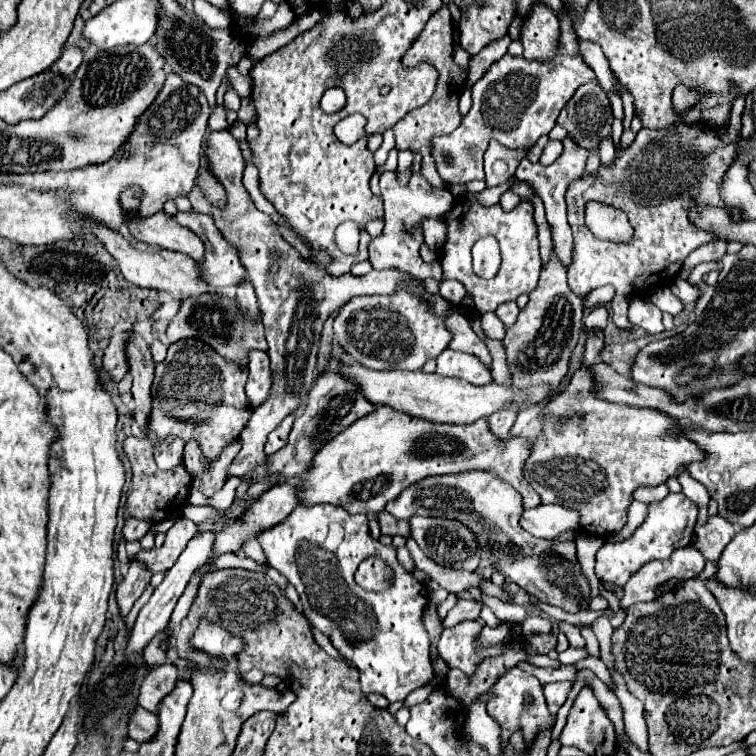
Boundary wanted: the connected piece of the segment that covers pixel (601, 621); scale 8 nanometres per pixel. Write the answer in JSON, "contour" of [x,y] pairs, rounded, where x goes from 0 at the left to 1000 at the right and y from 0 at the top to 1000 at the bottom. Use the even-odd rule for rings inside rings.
{"contour":[[[796,815],[788,819],[784,824],[784,836],[787,837],[794,854],[794,869],[799,874],[800,880],[807,884],[807,873],[810,873],[810,851],[808,840],[812,831],[810,829],[806,817]]]}

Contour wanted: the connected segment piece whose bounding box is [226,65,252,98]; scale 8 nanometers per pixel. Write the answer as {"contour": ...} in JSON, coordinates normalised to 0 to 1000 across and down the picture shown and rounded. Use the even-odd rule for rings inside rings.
{"contour":[[[313,86],[306,87],[300,93],[300,102],[307,111],[310,119],[319,130],[324,130],[332,126],[333,122],[333,107],[329,99],[320,99],[315,95]]]}

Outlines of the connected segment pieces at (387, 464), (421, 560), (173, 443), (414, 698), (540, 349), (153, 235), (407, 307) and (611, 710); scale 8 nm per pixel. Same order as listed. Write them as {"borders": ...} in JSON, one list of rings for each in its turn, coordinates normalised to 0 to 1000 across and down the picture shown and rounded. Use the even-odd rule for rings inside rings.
{"borders":[[[[497,540],[492,548],[471,556],[455,571],[450,571],[442,582],[429,587],[429,593],[415,603],[413,622],[399,630],[399,638],[394,646],[399,648],[397,653],[397,667],[442,667],[458,672],[463,680],[497,680],[508,675],[511,664],[521,661],[532,648],[540,643],[556,638],[558,632],[566,630],[585,630],[585,627],[606,627],[606,624],[656,624],[667,638],[677,640],[693,661],[693,672],[704,672],[714,667],[714,656],[709,656],[709,648],[698,640],[693,632],[693,608],[698,606],[698,598],[704,593],[701,579],[690,577],[675,577],[669,582],[659,579],[651,574],[646,566],[643,556],[630,556],[616,563],[606,561],[569,561],[556,553],[545,553],[534,545],[524,545],[519,540]],[[508,561],[516,561],[519,569],[503,569]]],[[[545,712],[537,714],[537,725],[542,728],[542,735],[548,741],[548,749],[553,754],[561,754],[569,762],[569,767],[579,770],[585,778],[590,778],[598,786],[608,786],[619,775],[632,775],[632,770],[638,767],[638,759],[635,757],[614,757],[614,754],[587,751],[587,749],[577,746],[566,735],[561,735],[561,730],[553,725],[553,720]]],[[[222,579],[217,582],[217,587],[206,595],[204,606],[206,606],[206,614],[214,619],[214,622],[225,622],[230,619],[233,614],[238,614],[238,603],[241,603],[241,582],[235,579]]],[[[570,906],[556,909],[546,915],[544,915],[534,927],[534,935],[545,935],[550,931],[556,931],[566,923],[569,917],[574,913],[575,909]]],[[[730,328],[728,344],[717,352],[712,381],[701,389],[701,399],[688,410],[683,429],[669,434],[669,444],[664,450],[677,489],[677,508],[683,513],[701,513],[704,508],[730,508],[730,513],[741,511],[751,489],[754,466],[770,439],[772,397],[775,394],[762,392],[751,381],[749,354],[741,349],[741,341]]],[[[209,280],[196,288],[175,288],[169,294],[169,304],[185,320],[241,333],[254,339],[257,344],[270,341],[267,317],[257,307],[249,307],[249,302],[238,299],[228,286],[220,286],[217,280]]],[[[524,386],[519,392],[468,392],[460,397],[442,421],[444,452],[474,479],[492,489],[556,489],[566,474],[577,474],[595,452],[595,439],[587,429],[556,399],[553,392]]],[[[775,899],[778,907],[783,907],[788,923],[794,926],[796,937],[802,939],[804,950],[812,955],[812,963],[815,963],[815,974],[817,979],[825,979],[828,976],[828,966],[825,966],[825,939],[823,939],[823,931],[820,926],[815,923],[812,913],[807,913],[796,899]]]]}

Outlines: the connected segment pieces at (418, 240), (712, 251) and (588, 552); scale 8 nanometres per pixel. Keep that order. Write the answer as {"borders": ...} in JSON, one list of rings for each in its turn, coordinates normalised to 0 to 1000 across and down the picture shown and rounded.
{"borders":[[[[548,222],[548,233],[540,241],[540,246],[529,246],[524,241],[524,228],[508,228],[503,233],[503,251],[505,251],[505,265],[508,265],[508,291],[511,299],[505,304],[503,312],[492,315],[487,333],[489,333],[489,347],[495,352],[495,357],[508,357],[508,354],[526,354],[532,360],[540,360],[556,370],[563,368],[582,368],[585,365],[585,354],[582,349],[563,349],[558,347],[553,331],[561,323],[561,307],[556,302],[556,294],[566,291],[566,288],[577,288],[582,291],[582,286],[587,286],[587,280],[593,280],[593,275],[598,275],[598,270],[603,267],[603,259],[593,251],[582,251],[582,249],[571,249],[553,228],[553,222]]],[[[947,317],[947,323],[931,323],[926,328],[921,328],[921,333],[915,333],[910,339],[910,344],[905,347],[902,352],[902,360],[899,360],[899,368],[907,368],[910,365],[910,357],[926,347],[950,347],[955,344],[955,339],[960,336],[960,325],[963,320],[960,317]]],[[[767,704],[762,709],[762,722],[765,722],[765,741],[770,746],[770,754],[775,757],[778,767],[780,767],[780,778],[783,778],[783,791],[791,788],[791,775],[794,775],[794,767],[788,767],[788,759],[786,759],[786,733],[788,728],[802,717],[799,709],[786,709],[786,706],[775,706],[775,704]]]]}

